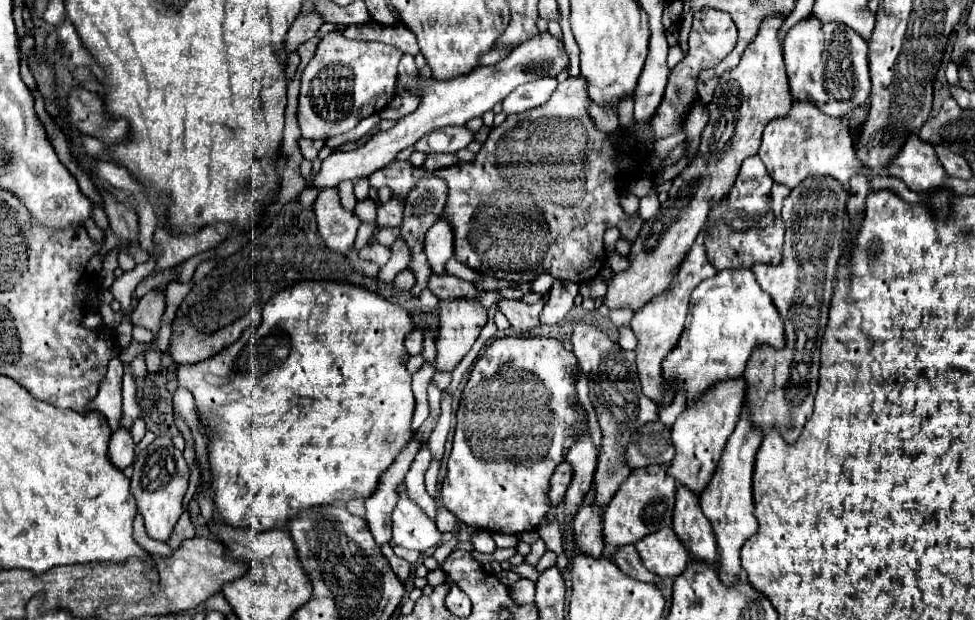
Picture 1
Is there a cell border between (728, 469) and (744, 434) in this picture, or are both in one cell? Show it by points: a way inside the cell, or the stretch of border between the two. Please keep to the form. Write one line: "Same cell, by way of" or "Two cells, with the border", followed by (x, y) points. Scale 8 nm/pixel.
Same cell, by way of (733, 455)

